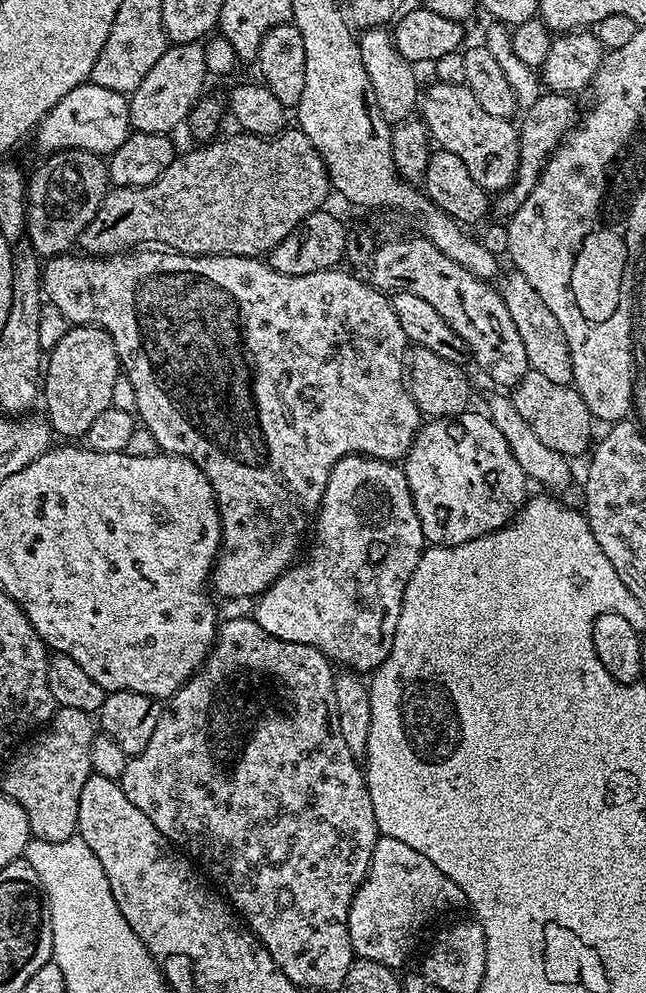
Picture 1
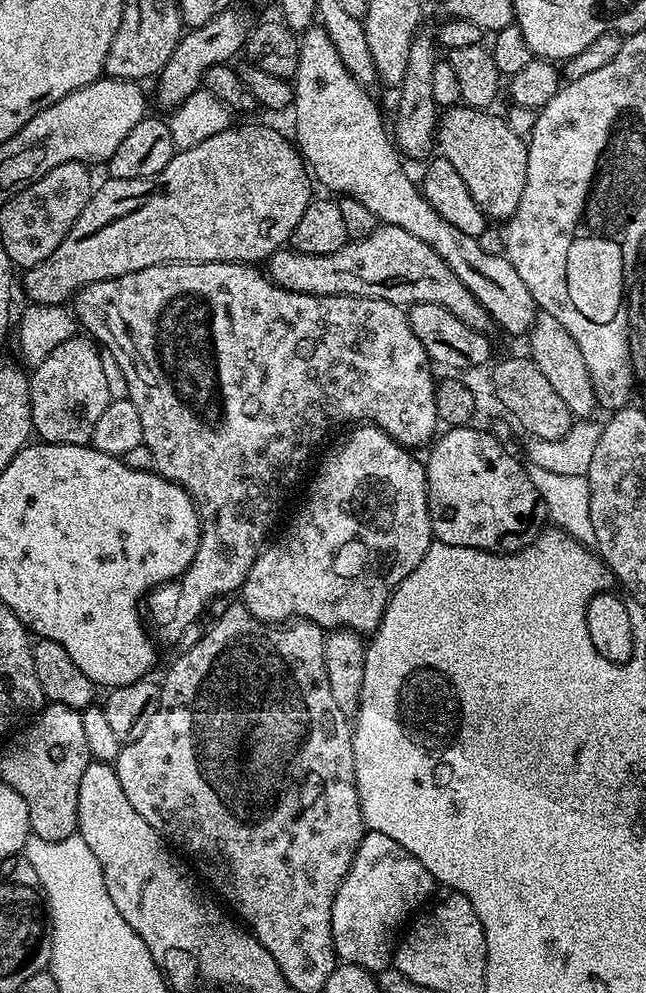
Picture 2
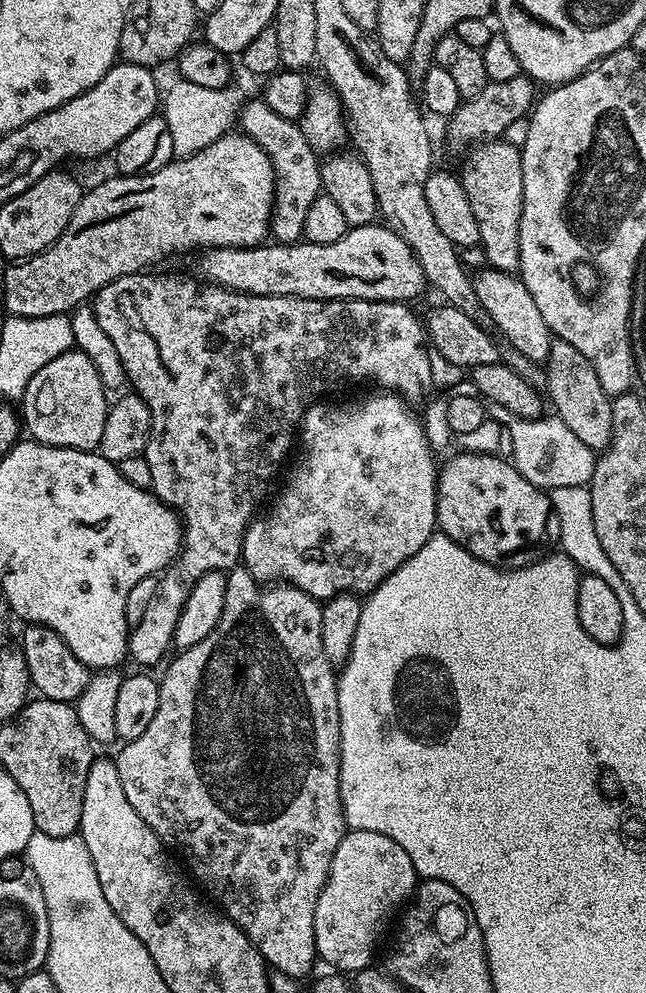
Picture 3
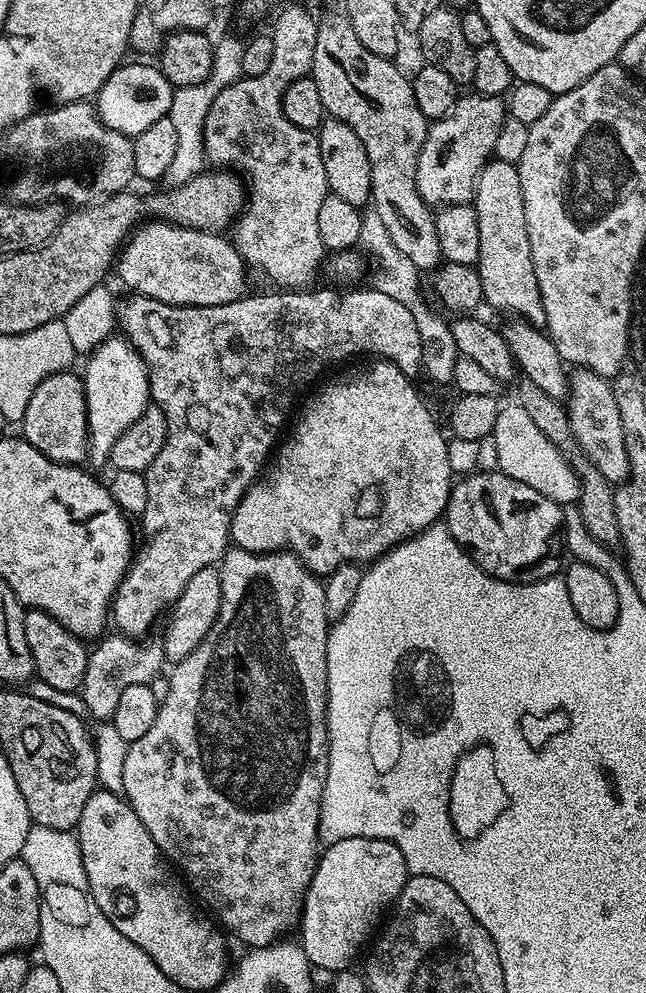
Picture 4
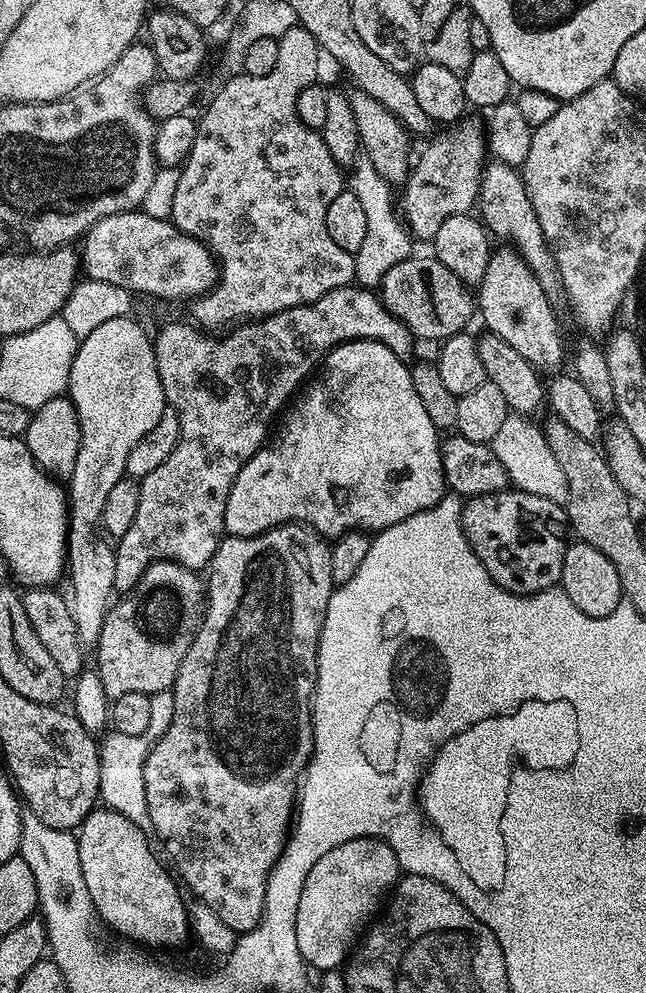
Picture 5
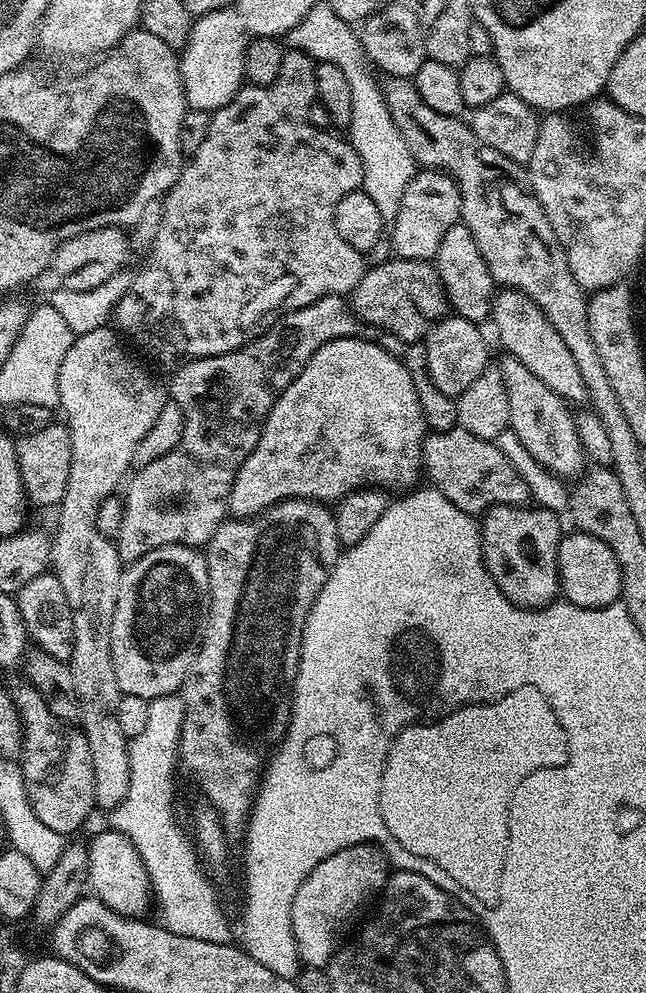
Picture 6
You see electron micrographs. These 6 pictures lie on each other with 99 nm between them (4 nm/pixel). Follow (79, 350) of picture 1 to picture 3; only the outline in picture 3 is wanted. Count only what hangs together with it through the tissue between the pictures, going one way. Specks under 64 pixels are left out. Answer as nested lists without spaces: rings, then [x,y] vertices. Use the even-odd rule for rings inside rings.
[[[73,350],[58,354],[26,386],[22,397],[22,424],[27,435],[37,444],[49,444],[55,448],[73,448],[83,452],[95,452],[102,442],[102,430],[106,426],[106,414],[110,407],[109,393],[104,387],[94,362],[86,354]]]

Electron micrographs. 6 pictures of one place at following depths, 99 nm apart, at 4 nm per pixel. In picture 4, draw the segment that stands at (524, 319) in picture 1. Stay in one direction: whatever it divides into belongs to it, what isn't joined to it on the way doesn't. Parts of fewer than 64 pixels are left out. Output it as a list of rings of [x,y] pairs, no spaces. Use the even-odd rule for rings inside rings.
[[[576,368],[568,378],[568,398],[566,409],[570,418],[570,430],[576,439],[576,448],[606,478],[609,484],[619,486],[628,479],[630,458],[626,458],[626,438],[622,434],[622,417],[618,414],[618,402],[614,398],[611,383],[605,377],[594,374],[588,368]]]

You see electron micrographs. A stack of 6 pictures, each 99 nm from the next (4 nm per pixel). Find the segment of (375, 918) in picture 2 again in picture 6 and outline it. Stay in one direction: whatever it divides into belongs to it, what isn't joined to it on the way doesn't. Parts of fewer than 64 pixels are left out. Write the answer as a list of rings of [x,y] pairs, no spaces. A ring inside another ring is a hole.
[[[377,844],[346,846],[346,850],[330,854],[330,858],[318,862],[318,866],[310,870],[306,882],[302,882],[294,894],[294,906],[290,906],[290,922],[294,926],[301,965],[327,969],[348,927],[372,899],[373,903],[383,893],[389,875],[390,861]]]

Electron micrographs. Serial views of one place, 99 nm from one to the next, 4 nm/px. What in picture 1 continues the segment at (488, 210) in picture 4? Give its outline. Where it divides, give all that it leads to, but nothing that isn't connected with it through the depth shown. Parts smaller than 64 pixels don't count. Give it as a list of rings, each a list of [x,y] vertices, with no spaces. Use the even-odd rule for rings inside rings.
[[[432,82],[429,88],[423,89],[418,112],[428,128],[429,137],[443,151],[458,154],[478,186],[485,188],[489,194],[499,194],[512,185],[518,170],[520,138],[517,125],[511,119],[486,114],[486,110],[478,106],[478,98],[474,98],[464,84],[439,82]]]

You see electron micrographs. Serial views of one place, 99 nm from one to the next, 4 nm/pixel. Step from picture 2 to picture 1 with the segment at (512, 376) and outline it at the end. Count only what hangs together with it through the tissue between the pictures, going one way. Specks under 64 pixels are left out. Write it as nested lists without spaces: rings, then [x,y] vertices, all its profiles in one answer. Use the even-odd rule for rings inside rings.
[[[530,370],[516,383],[516,387],[511,389],[510,395],[514,410],[522,414],[530,430],[534,430],[534,435],[545,446],[550,446],[550,450],[558,450],[558,454],[569,458],[580,456],[584,451],[585,455],[589,451],[592,432],[594,433],[594,417],[588,411],[586,402],[582,402],[575,387],[550,382],[550,378]]]

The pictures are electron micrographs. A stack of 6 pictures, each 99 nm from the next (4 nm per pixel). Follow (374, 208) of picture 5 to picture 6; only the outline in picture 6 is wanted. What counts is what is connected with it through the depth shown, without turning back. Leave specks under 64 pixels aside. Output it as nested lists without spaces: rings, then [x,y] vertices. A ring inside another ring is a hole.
[[[317,6],[308,12],[306,19],[292,29],[290,40],[309,53],[313,60],[334,62],[342,66],[346,79],[350,82],[350,94],[354,98],[354,114],[350,114],[350,126],[346,130],[347,139],[354,146],[358,158],[362,158],[364,167],[364,183],[362,190],[370,194],[382,213],[385,222],[395,220],[398,206],[402,202],[402,194],[406,194],[406,186],[410,186],[418,165],[412,152],[406,146],[402,134],[398,134],[398,126],[394,126],[394,118],[390,118],[390,110],[384,97],[381,81],[372,77],[373,69],[357,29],[345,24],[342,18],[334,14],[327,6]]]

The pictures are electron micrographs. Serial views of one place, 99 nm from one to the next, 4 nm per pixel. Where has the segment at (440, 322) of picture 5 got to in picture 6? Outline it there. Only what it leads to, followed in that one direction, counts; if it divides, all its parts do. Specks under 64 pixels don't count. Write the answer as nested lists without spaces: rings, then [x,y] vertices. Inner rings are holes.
[[[391,258],[385,264],[367,269],[350,294],[350,307],[357,319],[373,324],[373,329],[389,332],[404,340],[405,345],[423,341],[430,329],[444,319],[450,305],[444,293],[435,263],[426,260]]]

